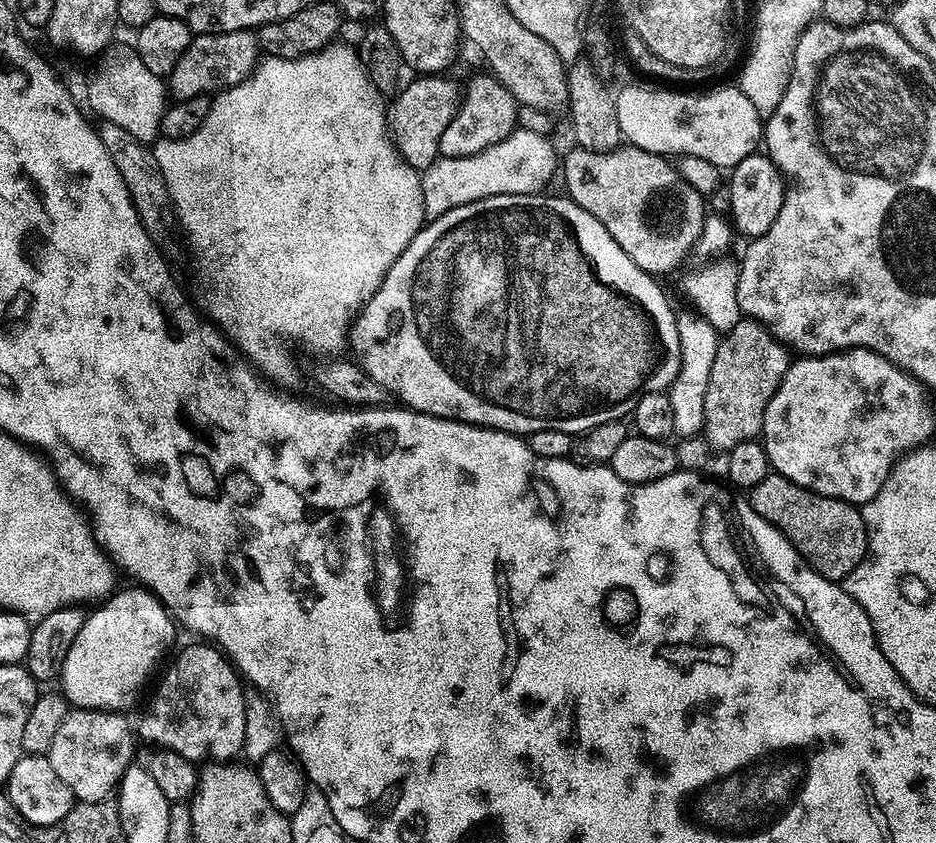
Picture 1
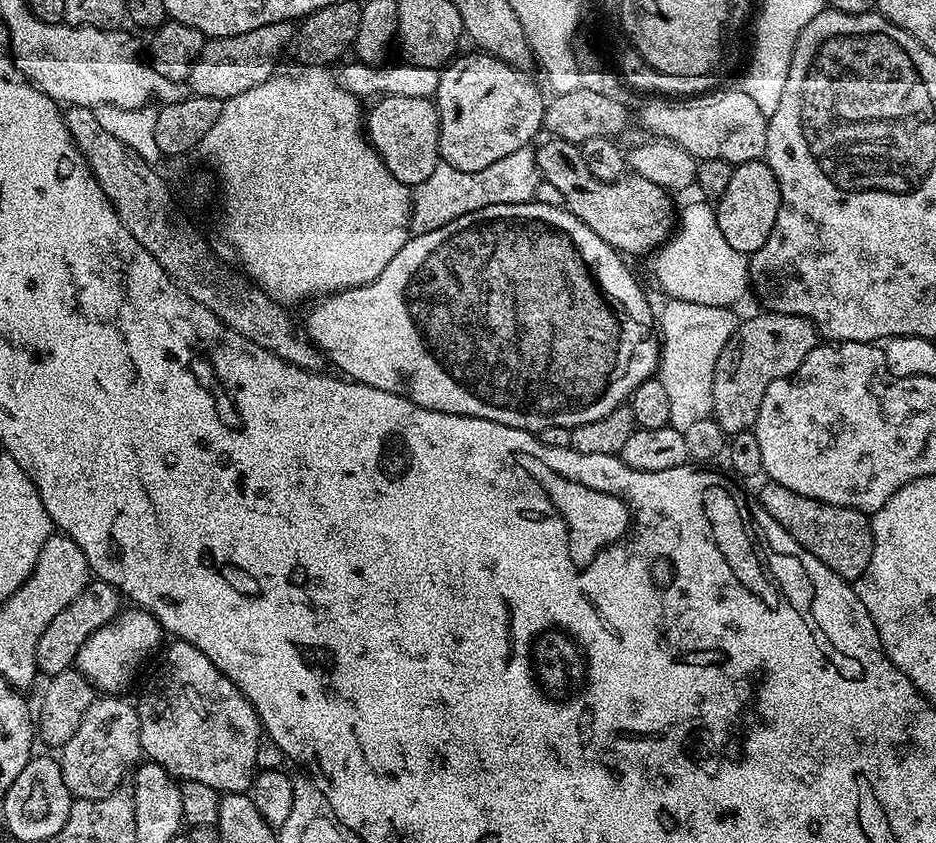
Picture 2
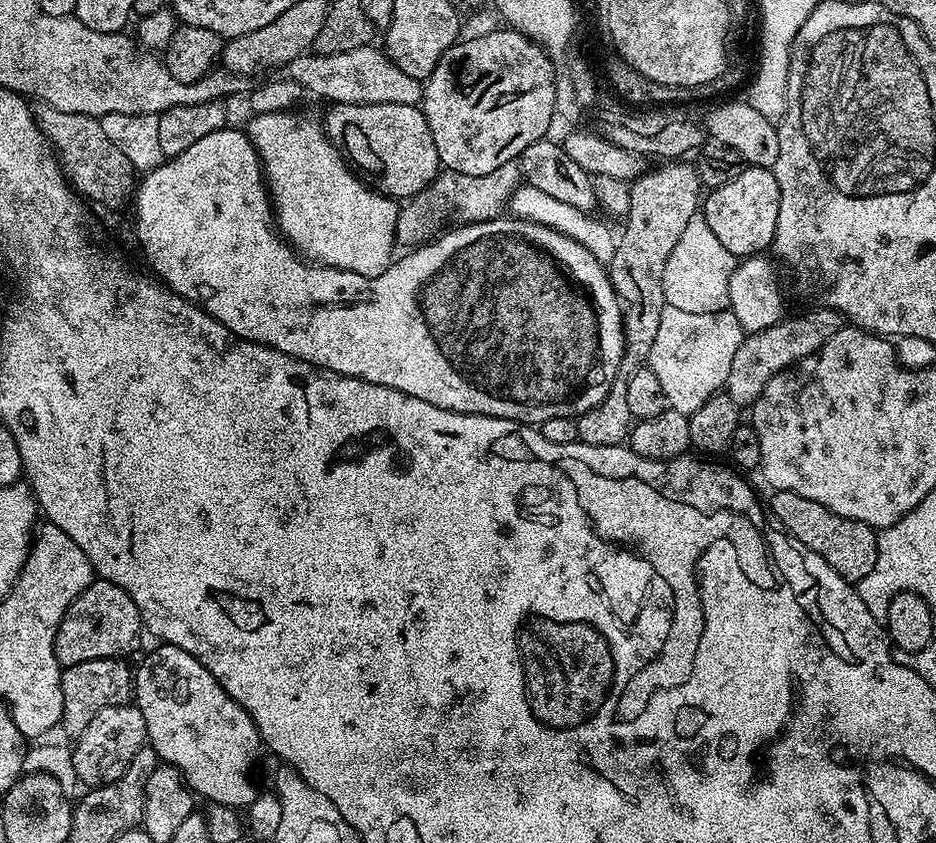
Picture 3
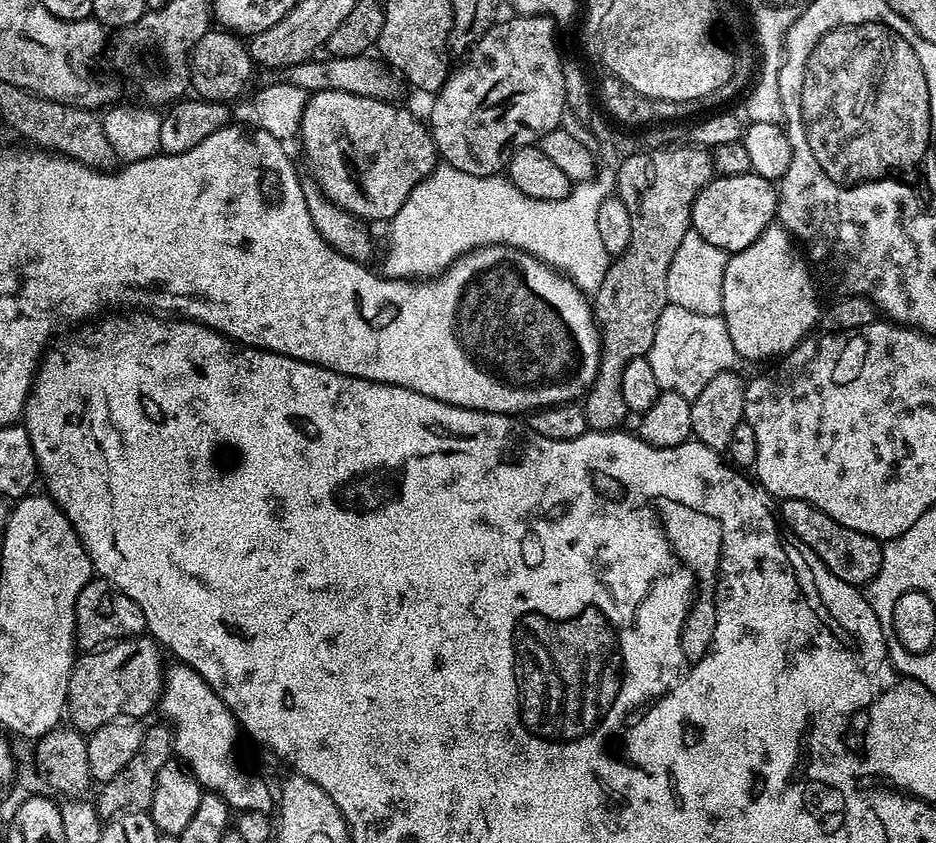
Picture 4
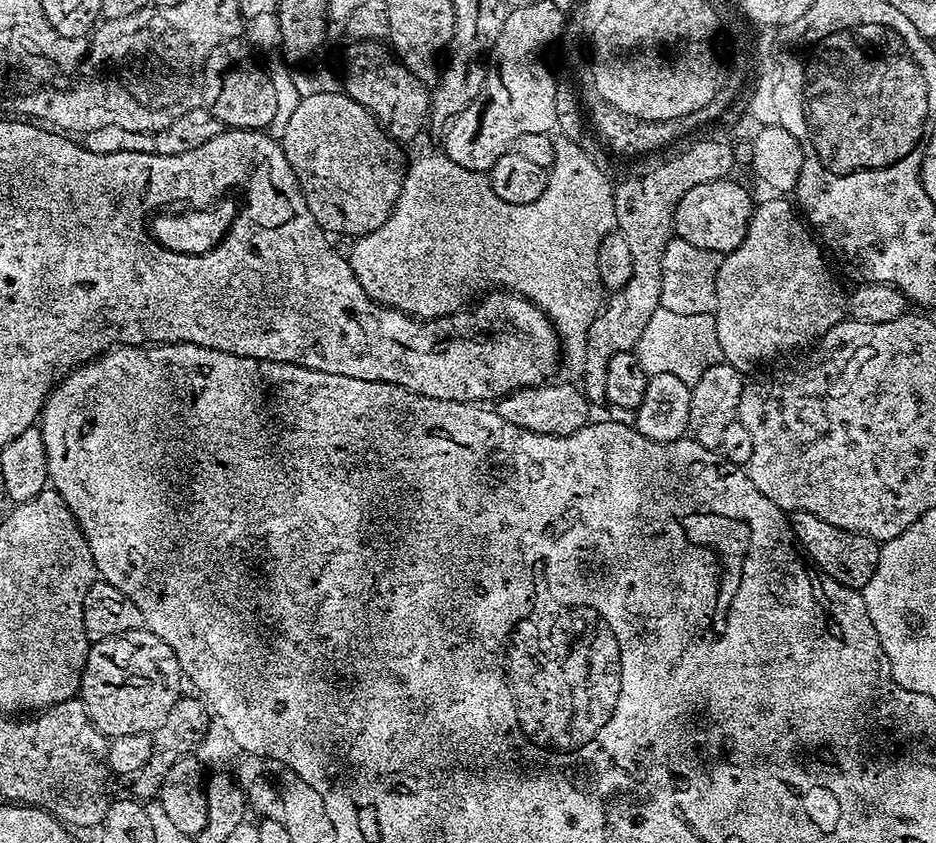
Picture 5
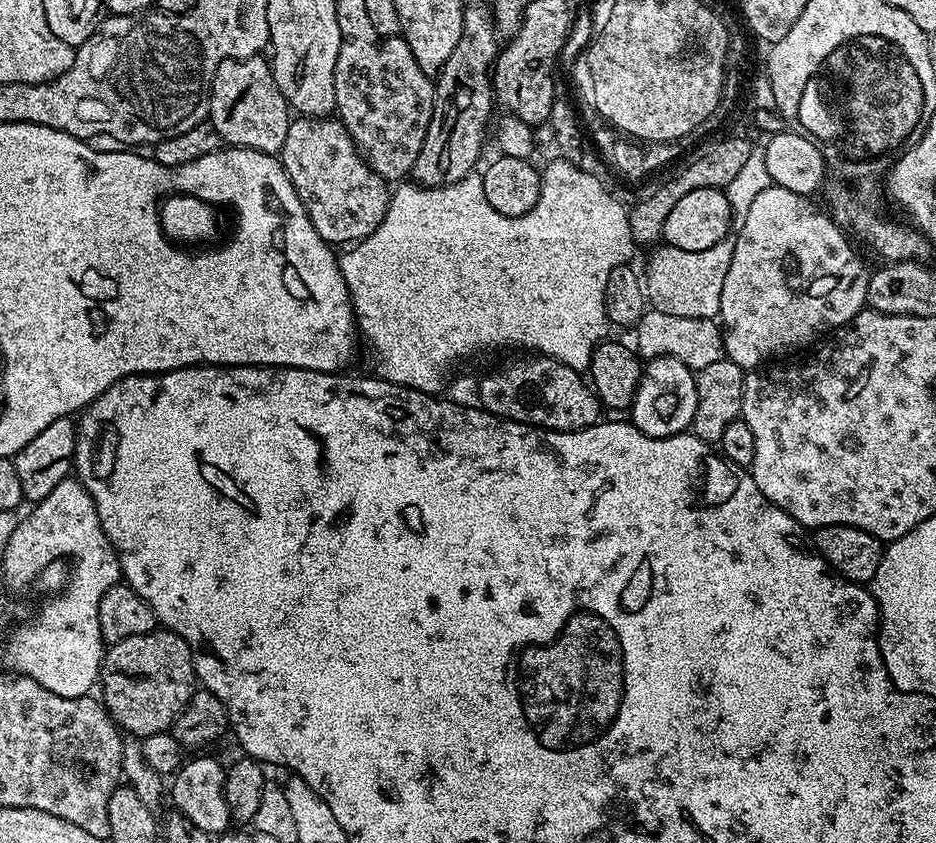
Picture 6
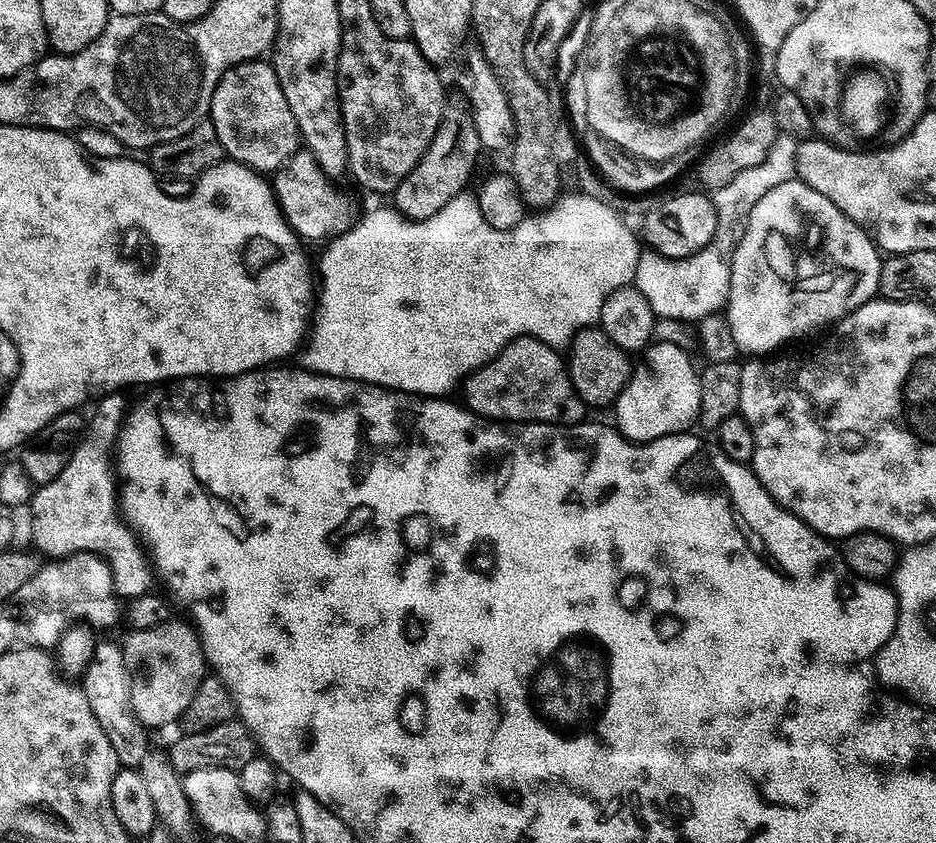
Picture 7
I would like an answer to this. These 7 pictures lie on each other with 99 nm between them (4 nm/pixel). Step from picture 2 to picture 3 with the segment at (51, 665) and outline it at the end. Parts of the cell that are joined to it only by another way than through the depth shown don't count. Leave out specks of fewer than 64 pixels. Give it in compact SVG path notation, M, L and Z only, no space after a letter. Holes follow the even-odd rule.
M96 578L90 586L86 586L86 590L82 590L82 594L78 594L78 598L74 598L74 602L66 610L58 626L58 634L54 638L54 654L58 658L61 669L78 666L78 662L124 658L127 657L127 652L132 652L139 646L140 632L142 633L140 611L138 606L134 606L130 594L114 586L114 582Z

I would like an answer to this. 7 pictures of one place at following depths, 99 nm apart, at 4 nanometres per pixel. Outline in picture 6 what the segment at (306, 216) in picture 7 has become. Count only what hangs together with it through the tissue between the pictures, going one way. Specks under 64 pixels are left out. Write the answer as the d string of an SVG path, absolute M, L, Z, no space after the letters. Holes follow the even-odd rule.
M300 116L293 119L286 130L286 142L278 153L278 159L283 164L314 230L318 230L323 240L333 246L348 246L365 240L370 234L374 234L374 230L378 230L388 209L389 185L364 161L356 143L339 119L319 116Z

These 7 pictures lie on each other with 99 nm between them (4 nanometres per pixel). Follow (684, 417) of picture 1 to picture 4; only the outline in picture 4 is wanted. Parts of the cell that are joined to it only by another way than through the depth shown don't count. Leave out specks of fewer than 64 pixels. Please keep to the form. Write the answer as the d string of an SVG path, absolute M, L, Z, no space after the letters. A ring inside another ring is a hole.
M669 304L658 314L658 330L654 330L654 346L648 351L648 361L665 392L682 394L692 401L717 374L737 367L738 355L722 315L694 314L682 306Z

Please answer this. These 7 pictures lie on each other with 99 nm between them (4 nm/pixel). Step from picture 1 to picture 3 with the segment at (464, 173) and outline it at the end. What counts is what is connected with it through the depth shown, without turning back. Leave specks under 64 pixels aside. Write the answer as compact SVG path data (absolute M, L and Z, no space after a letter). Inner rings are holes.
M516 160L506 162L506 166L498 166L498 170L490 170L490 174L471 176L458 174L447 170L440 175L417 196L411 197L400 208L398 222L396 223L396 244L404 250L419 248L431 237L428 226L428 202L436 212L444 216L453 216L453 221L460 224L473 224L483 220L495 220L511 205L512 196L522 186L520 165Z

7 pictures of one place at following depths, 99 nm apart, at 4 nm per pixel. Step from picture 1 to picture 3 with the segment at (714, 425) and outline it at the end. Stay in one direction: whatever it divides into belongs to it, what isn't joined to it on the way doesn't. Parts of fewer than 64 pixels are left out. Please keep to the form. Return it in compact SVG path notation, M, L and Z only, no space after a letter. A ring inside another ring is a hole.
M817 307L816 312L808 312L805 316L792 316L780 319L776 324L761 332L749 332L734 354L734 362L730 362L730 378L726 385L727 395L732 397L738 406L750 406L762 394L766 382L774 378L782 370L791 368L802 358L814 354L838 330L846 327L844 315L829 308Z

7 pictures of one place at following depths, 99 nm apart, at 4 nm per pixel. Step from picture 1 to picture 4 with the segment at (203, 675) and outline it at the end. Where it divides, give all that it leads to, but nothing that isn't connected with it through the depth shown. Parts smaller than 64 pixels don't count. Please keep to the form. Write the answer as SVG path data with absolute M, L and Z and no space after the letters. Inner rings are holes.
M172 662L167 665L162 676L158 712L165 716L161 717L171 727L175 755L199 782L201 789L218 793L228 803L229 809L237 813L273 811L273 789L271 792L267 782L255 776L240 761L242 729L234 714L189 664Z

